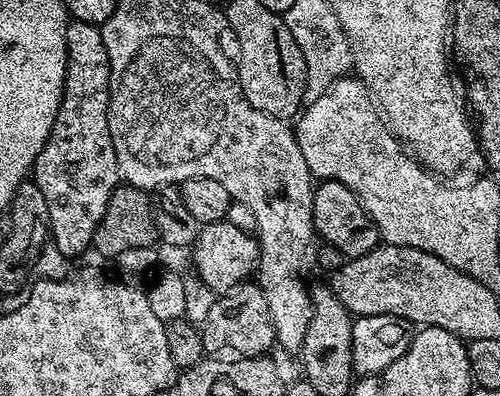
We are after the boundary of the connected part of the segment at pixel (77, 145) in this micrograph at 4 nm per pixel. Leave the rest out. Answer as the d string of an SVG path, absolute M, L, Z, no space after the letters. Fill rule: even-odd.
M71 20L66 27L66 90L62 93L62 105L58 108L58 121L61 122L57 126L56 136L52 135L46 141L46 145L40 151L40 155L34 160L34 167L32 170L32 180L34 184L40 187L42 198L46 204L48 211L48 228L54 238L52 244L59 249L69 259L76 259L85 249L89 250L94 243L94 232L99 223L104 219L104 211L108 207L108 199L112 199L114 189L120 183L120 174L118 172L118 160L116 159L116 151L114 150L114 140L110 138L110 128L108 127L108 119L106 118L110 113L110 60L108 59L108 47L104 47L104 39L102 38L102 31L99 26L89 25L83 21Z

